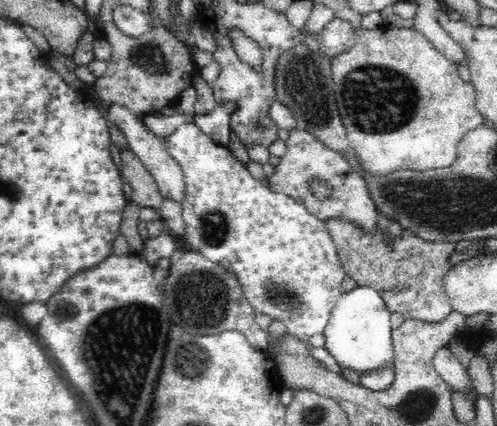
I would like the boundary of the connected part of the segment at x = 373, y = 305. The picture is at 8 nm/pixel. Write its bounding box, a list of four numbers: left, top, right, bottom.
[324,286,394,374]

